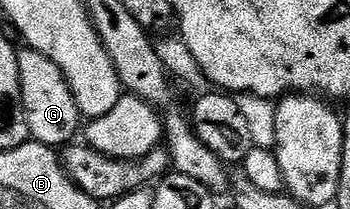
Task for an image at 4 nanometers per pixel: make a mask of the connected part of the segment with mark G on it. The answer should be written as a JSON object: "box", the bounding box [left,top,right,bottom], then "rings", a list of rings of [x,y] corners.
{"box":[18,47,80,147],"rings":[[[29,47],[18,49],[18,62],[20,63],[20,91],[31,138],[55,147],[65,147],[71,144],[77,138],[74,136],[77,133],[79,136],[80,133],[80,125],[78,129],[80,114],[76,107],[76,99],[60,67],[56,67],[52,59],[40,55],[40,51]]]}

